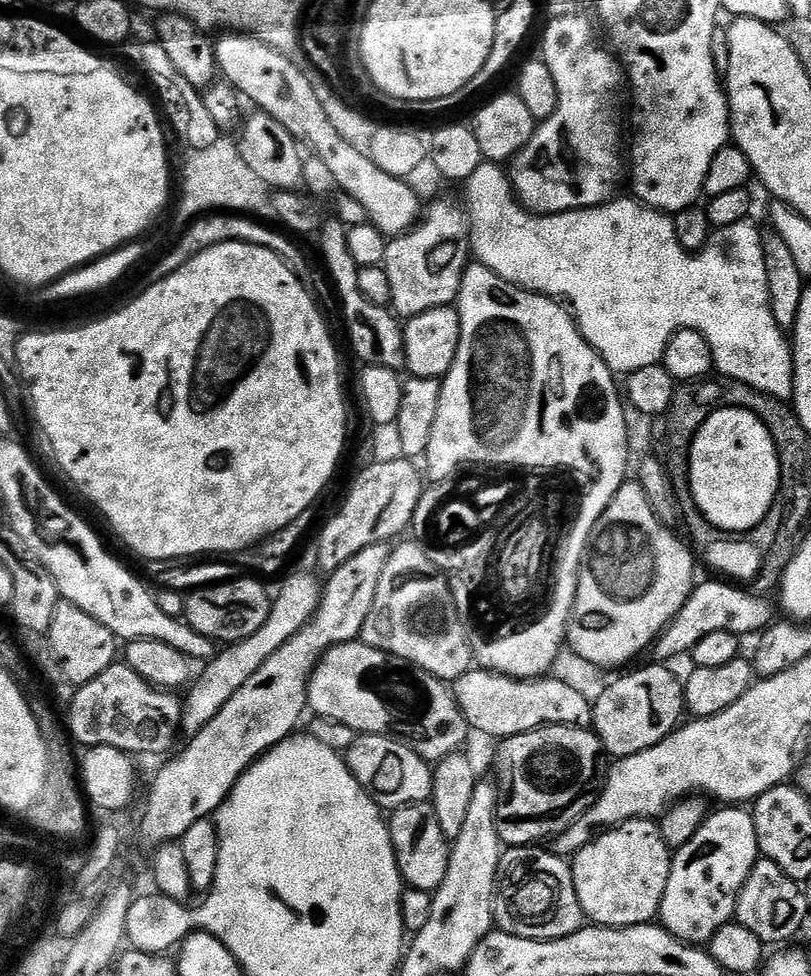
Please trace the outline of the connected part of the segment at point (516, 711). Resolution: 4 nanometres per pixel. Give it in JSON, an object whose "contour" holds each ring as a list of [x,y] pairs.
{"contour":[[[476,666],[454,681],[454,695],[469,729],[484,736],[507,738],[550,724],[591,729],[593,701],[587,700],[574,685],[554,677],[545,674],[535,680],[516,680],[513,676]]]}

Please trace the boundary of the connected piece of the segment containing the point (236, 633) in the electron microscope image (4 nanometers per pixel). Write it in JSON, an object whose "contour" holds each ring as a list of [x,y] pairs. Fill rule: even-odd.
{"contour":[[[233,578],[224,584],[213,584],[206,588],[197,588],[184,596],[183,619],[198,634],[214,642],[235,642],[250,638],[262,622],[266,622],[270,607],[270,592],[256,580]]]}

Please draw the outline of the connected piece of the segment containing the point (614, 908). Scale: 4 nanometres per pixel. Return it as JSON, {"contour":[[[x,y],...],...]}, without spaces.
{"contour":[[[628,820],[601,831],[597,840],[591,840],[570,860],[574,890],[585,917],[605,928],[655,921],[670,878],[672,858],[656,820]]]}

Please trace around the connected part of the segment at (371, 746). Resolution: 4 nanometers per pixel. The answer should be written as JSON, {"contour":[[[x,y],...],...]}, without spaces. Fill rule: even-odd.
{"contour":[[[360,734],[346,753],[346,763],[364,792],[381,809],[395,810],[407,804],[423,804],[432,794],[433,765],[409,748],[403,739],[388,734]]]}

